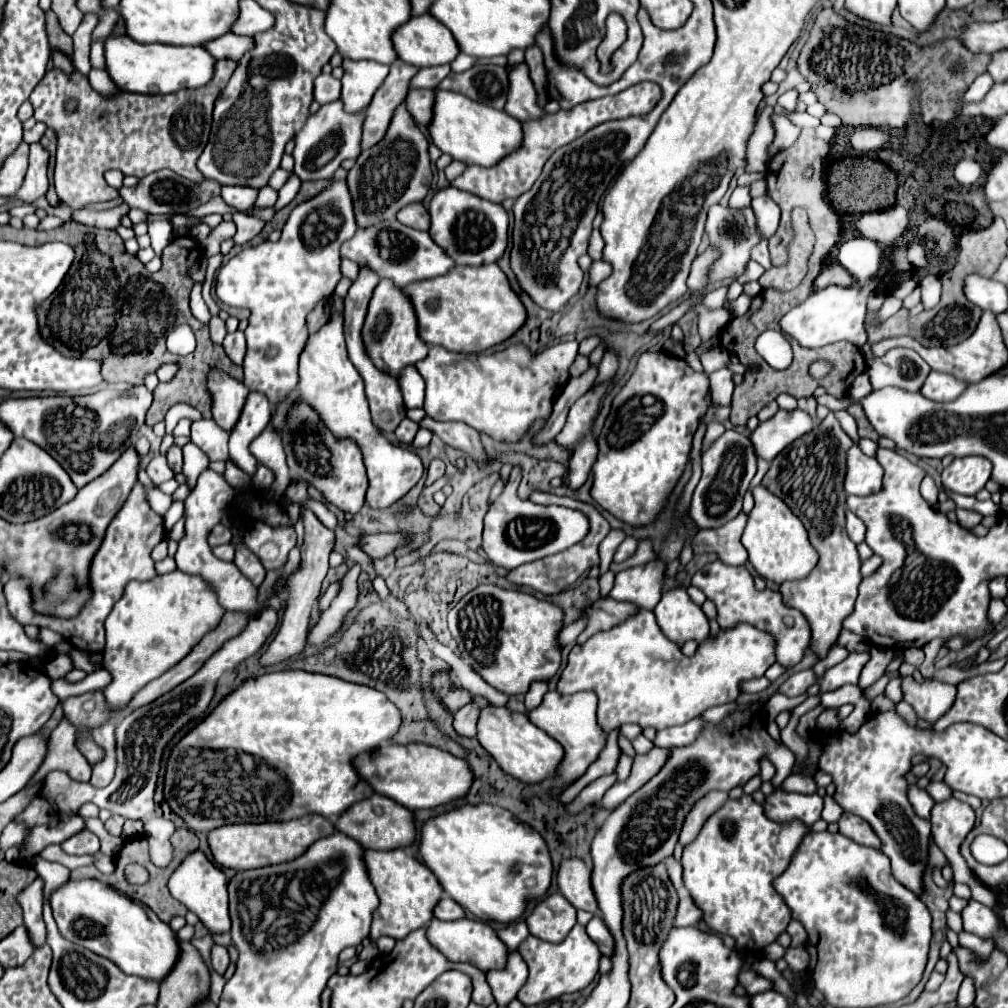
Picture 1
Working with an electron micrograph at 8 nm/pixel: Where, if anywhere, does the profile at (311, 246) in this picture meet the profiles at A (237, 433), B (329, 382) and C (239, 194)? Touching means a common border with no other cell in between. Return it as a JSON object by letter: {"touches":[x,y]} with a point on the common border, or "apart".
{"A":{"touches":[264,395]},"B":{"touches":[298,361]},"C":"apart"}

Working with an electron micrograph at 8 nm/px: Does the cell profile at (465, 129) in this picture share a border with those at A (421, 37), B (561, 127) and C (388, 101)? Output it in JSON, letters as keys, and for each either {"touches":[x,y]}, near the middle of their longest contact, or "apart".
{"A":"apart","B":{"touches":[505,155]},"C":"apart"}

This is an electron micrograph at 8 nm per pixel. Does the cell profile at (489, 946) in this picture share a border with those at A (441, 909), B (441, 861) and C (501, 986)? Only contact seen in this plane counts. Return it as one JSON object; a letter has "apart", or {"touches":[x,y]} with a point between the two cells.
{"A":{"touches":[449,920]},"B":{"touches":[477,918]},"C":{"touches":[502,966]}}

